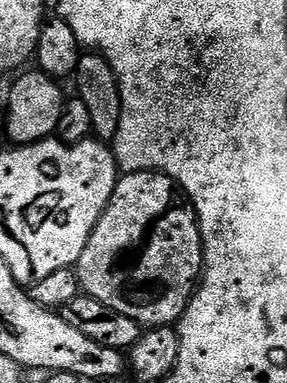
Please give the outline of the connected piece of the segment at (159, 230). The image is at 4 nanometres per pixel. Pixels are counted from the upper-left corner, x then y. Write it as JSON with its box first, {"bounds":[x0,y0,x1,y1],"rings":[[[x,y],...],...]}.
{"bounds":[74,171,204,329],"rings":[[[129,171],[127,175],[117,179],[114,194],[102,218],[98,218],[74,271],[80,279],[81,289],[102,302],[102,306],[110,306],[110,310],[118,310],[118,314],[126,314],[126,318],[134,318],[134,322],[149,329],[172,326],[188,309],[204,271],[200,219],[188,195],[164,172]]]}

